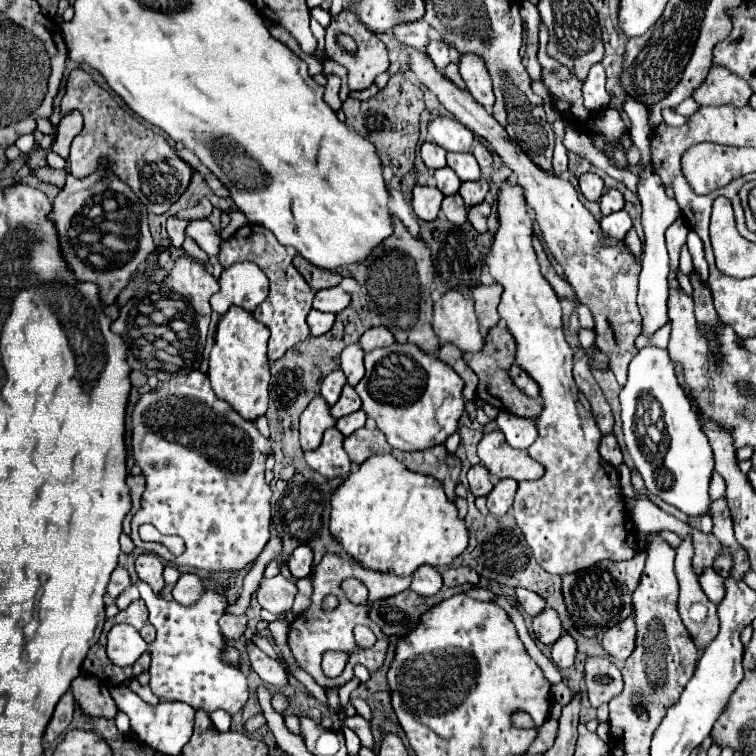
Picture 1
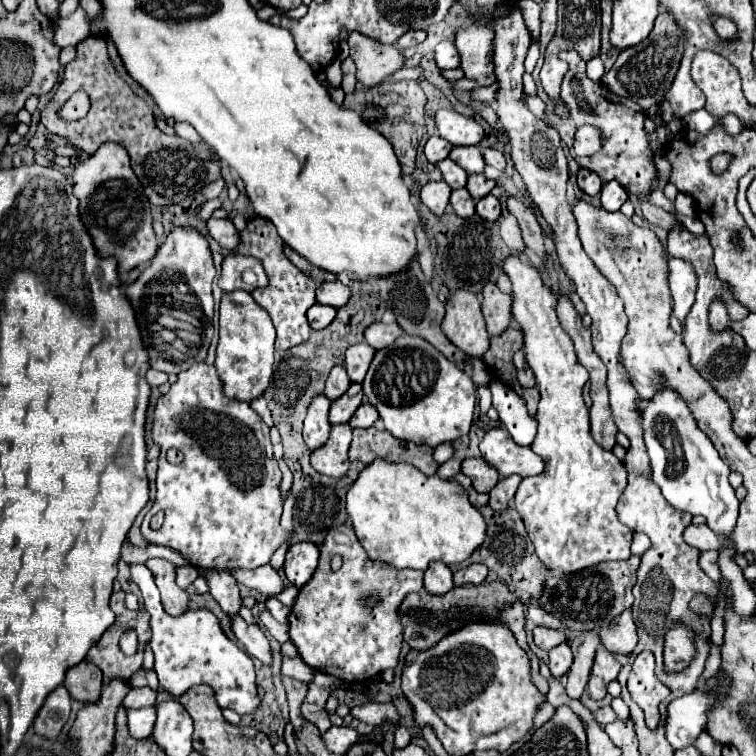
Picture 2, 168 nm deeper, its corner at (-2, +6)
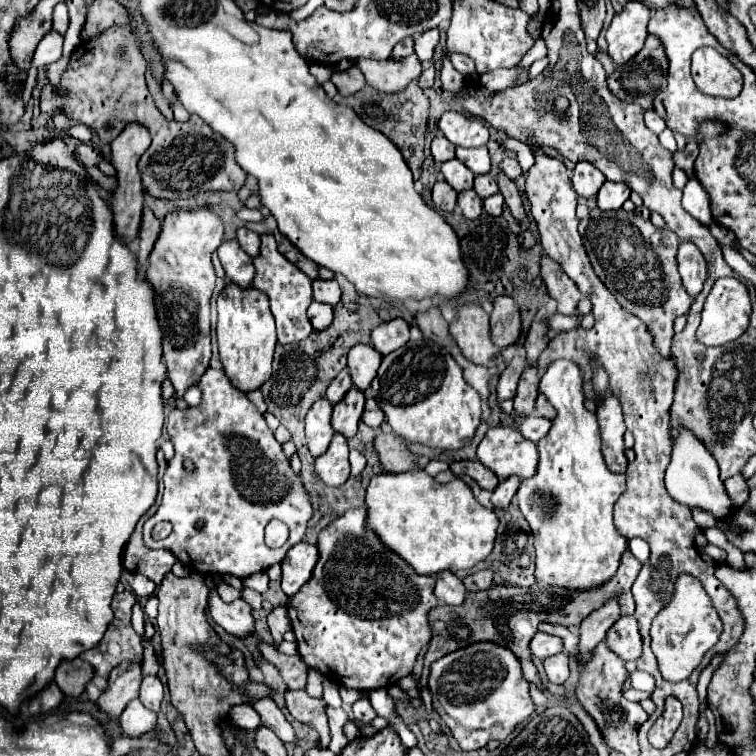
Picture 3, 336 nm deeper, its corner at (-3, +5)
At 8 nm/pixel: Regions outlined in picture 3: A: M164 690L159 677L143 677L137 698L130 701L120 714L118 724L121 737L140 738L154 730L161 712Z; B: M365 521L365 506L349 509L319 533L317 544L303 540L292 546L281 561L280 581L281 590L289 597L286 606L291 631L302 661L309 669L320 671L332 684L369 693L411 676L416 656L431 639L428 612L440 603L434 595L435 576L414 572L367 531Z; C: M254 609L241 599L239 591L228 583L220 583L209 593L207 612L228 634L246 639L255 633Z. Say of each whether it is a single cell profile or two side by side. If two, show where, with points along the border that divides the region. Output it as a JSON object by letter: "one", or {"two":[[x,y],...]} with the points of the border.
{"A":{"two":[[137,697],[149,710],[155,711],[158,714]]},"B":{"two":[[317,544],[318,558],[311,570],[310,578],[289,597]]},"C":{"two":[[215,589],[217,595],[224,602],[229,603],[236,598],[240,598]]}}

